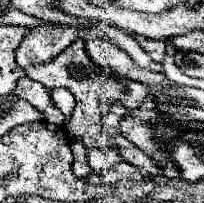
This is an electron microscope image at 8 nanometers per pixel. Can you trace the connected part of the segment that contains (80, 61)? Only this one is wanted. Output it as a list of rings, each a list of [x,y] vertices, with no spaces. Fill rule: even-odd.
[[[77,39],[73,41],[65,51],[61,51],[55,59],[51,59],[49,63],[41,63],[41,65],[33,65],[25,69],[25,75],[33,81],[39,81],[41,85],[45,85],[47,89],[53,87],[67,87],[73,95],[75,95],[75,109],[71,119],[67,121],[65,129],[69,135],[81,139],[85,143],[85,147],[91,147],[91,131],[99,131],[101,129],[101,101],[109,99],[109,101],[123,101],[123,79],[117,77],[105,77],[101,67],[97,67],[97,63],[93,63],[89,59],[89,55],[85,53],[85,41]]]

